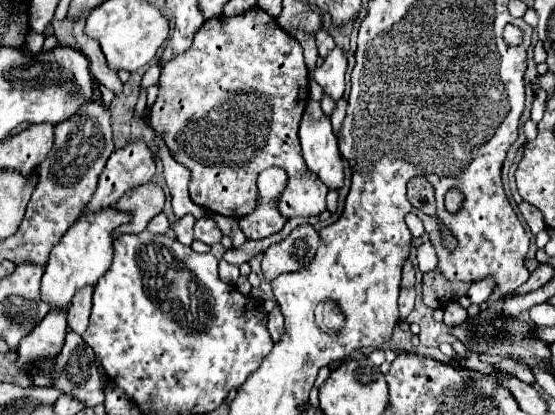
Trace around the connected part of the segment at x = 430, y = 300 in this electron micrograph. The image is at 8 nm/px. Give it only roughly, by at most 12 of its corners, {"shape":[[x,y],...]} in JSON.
{"shape":[[439,271],[423,273],[423,303],[443,309],[469,283],[449,281]]}

